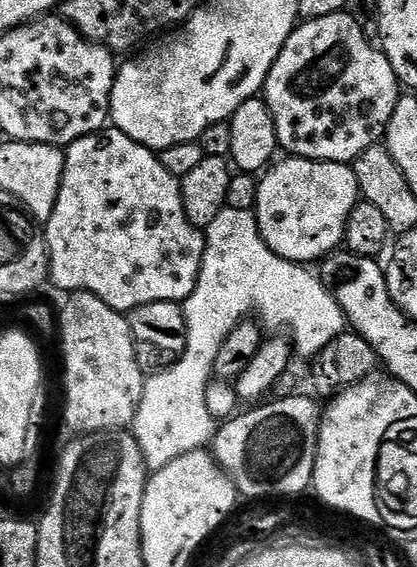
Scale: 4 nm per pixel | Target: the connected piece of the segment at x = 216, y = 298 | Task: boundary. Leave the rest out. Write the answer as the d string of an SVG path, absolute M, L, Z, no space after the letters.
M228 207L220 210L220 214L216 214L216 219L205 228L204 235L206 249L198 281L190 297L184 301L186 349L173 366L145 377L140 406L134 415L132 435L144 454L147 469L150 470L163 468L168 466L168 462L172 462L184 454L199 451L200 444L194 441L194 436L198 436L202 432L198 412L200 416L203 392L212 380L216 354L219 352L224 338L228 338L228 334L237 324L255 316L257 323L263 329L275 328L275 333L288 334L293 351L297 355L299 352L300 355L307 356L307 358L315 357L348 328L346 316L340 310L336 298L332 298L332 294L326 289L326 285L322 283L321 279L315 273L313 276L310 270L304 270L303 265L280 258L264 242L258 229L258 218L253 211L234 210Z

